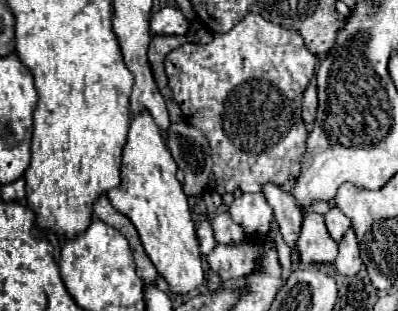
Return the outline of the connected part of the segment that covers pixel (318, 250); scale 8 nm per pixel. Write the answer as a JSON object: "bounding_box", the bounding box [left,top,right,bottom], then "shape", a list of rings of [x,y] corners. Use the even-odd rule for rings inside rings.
{"bounding_box":[295,209,337,265],"shape":[[[309,209],[303,211],[303,223],[295,251],[303,265],[309,263],[333,263],[337,257],[337,243],[329,237],[323,215]]]}

